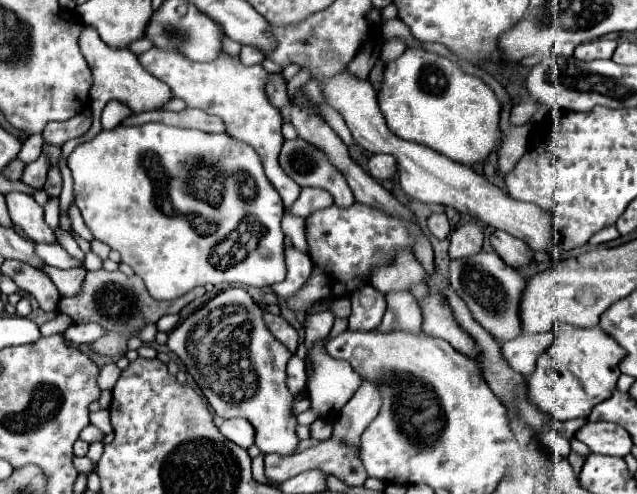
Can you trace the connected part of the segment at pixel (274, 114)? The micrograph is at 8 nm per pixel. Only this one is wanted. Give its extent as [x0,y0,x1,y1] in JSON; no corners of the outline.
[139,46,301,208]

